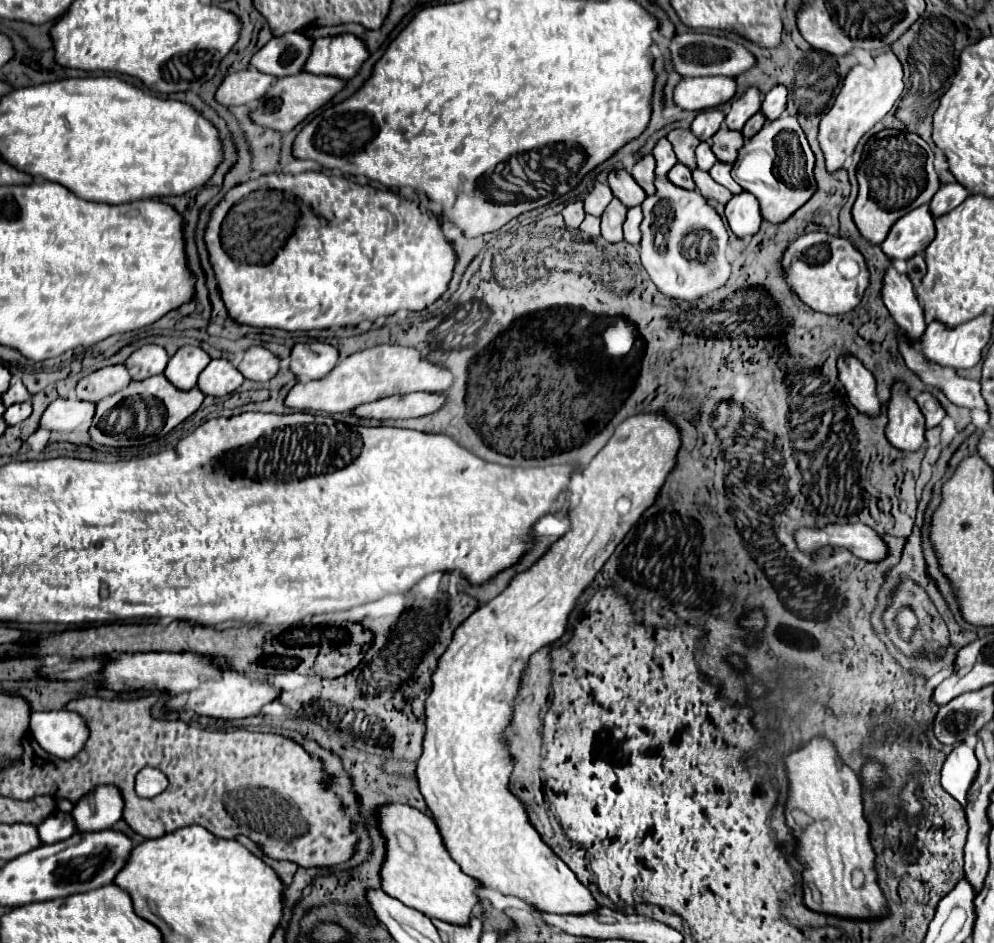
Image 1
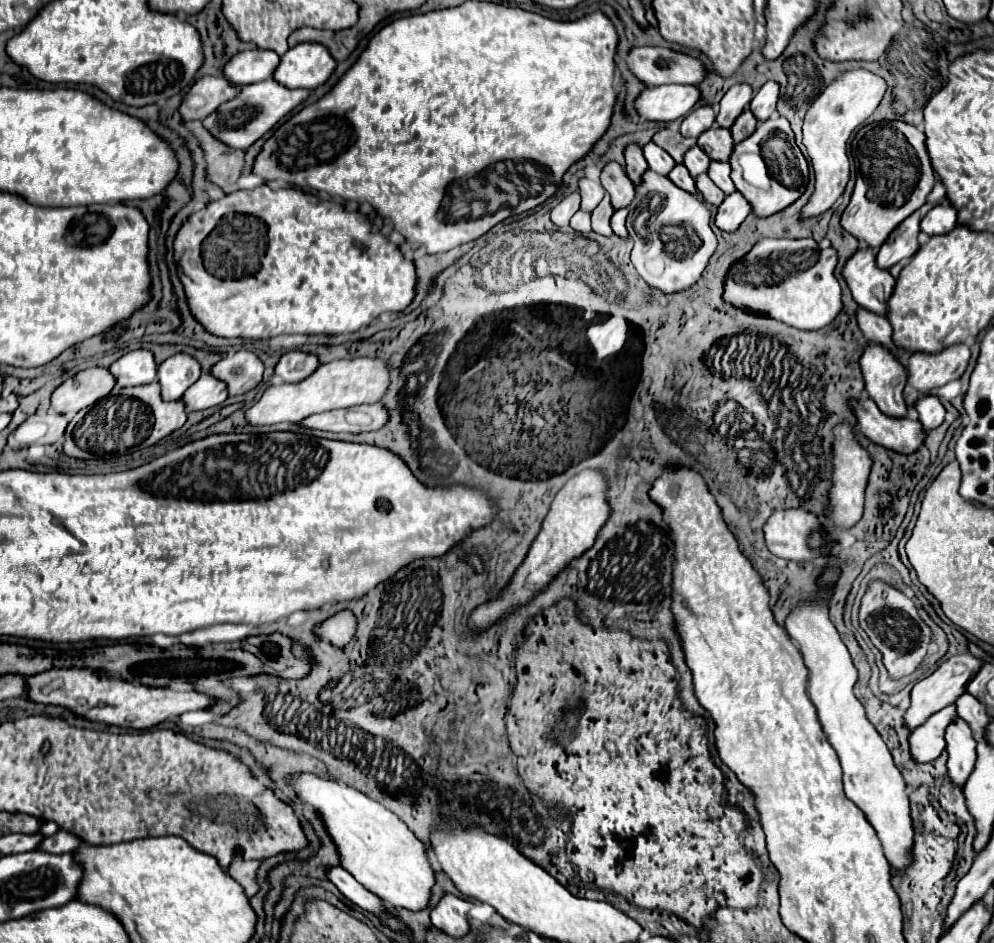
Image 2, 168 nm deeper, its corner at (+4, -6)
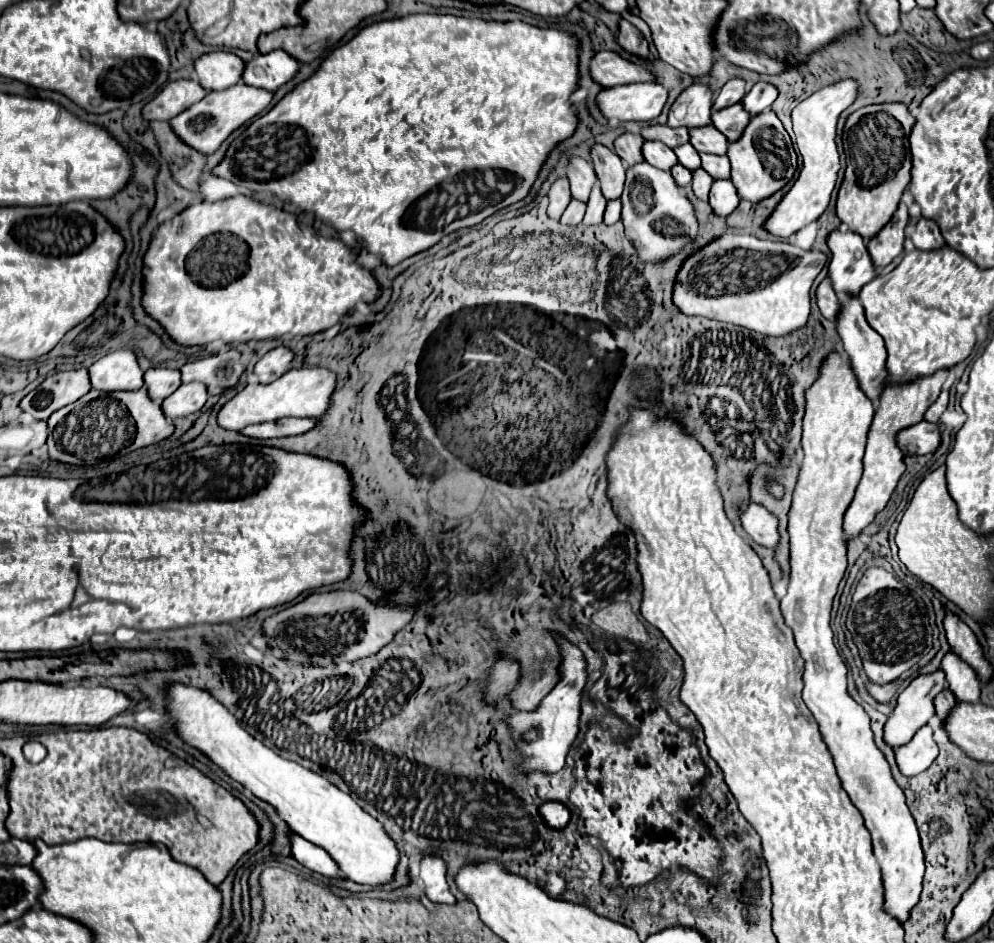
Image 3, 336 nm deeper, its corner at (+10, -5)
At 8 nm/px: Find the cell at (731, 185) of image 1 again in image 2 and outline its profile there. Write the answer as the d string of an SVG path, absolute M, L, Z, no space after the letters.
M711 161L711 167L709 167L709 177L711 181L725 193L725 195L731 195L735 191L735 185L731 183L731 165L725 161Z

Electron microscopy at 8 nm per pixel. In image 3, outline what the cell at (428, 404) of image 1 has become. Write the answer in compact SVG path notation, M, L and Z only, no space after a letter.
M281 418L281 420L275 420L275 422L247 426L243 430L243 434L251 436L251 438L299 436L299 434L305 434L305 432L313 430L313 426L317 426L317 420L319 418Z

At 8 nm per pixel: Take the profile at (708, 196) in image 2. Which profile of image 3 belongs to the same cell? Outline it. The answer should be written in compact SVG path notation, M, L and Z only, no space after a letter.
M697 168L693 172L693 180L691 180L691 186L693 186L693 192L699 200L707 200L709 198L709 190L711 190L711 184L713 184L713 178L703 170L703 168Z

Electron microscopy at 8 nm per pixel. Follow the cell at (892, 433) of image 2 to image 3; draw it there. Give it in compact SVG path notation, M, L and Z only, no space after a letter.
M917 422L909 428L903 428L897 432L895 436L899 450L905 456L915 456L915 454L929 454L933 452L939 442L941 442L941 434L937 424L929 424L929 422Z

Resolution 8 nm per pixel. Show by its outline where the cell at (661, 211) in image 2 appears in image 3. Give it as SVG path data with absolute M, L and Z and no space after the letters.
M647 162L627 168L627 180L621 202L621 220L625 226L625 236L635 246L641 264L661 264L673 258L675 254L683 252L685 246L693 244L693 236L699 234L695 208L685 196L683 188L675 184L671 172L657 170Z

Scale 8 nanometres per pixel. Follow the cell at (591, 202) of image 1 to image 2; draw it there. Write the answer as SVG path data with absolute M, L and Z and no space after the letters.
M583 177L583 179L579 179L579 193L583 197L581 207L585 211L593 211L599 205L599 201L603 199L605 189L603 189L603 185L599 181L591 181L591 179Z

